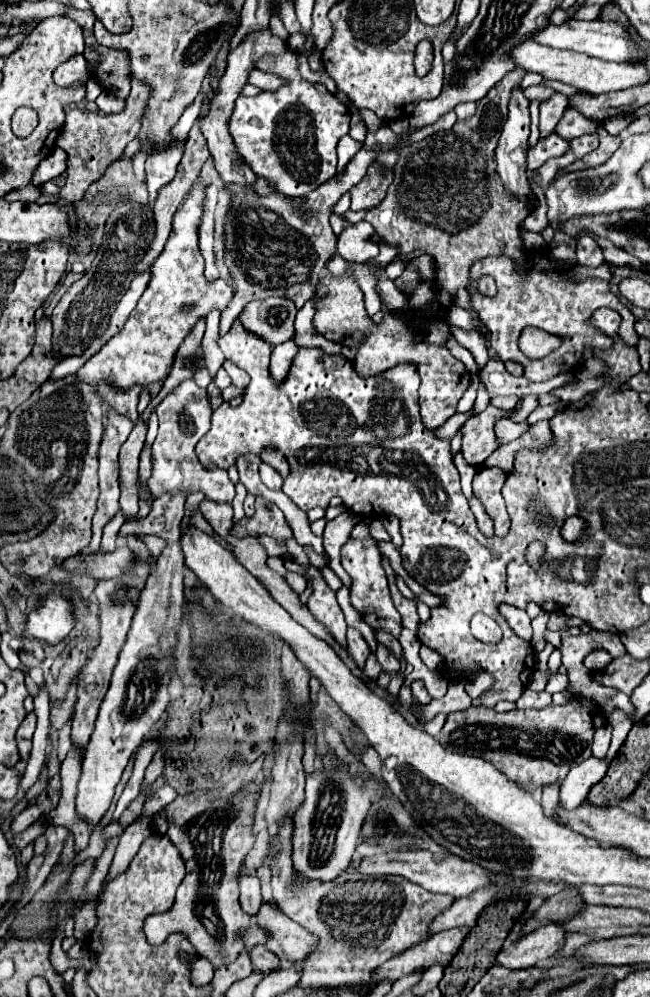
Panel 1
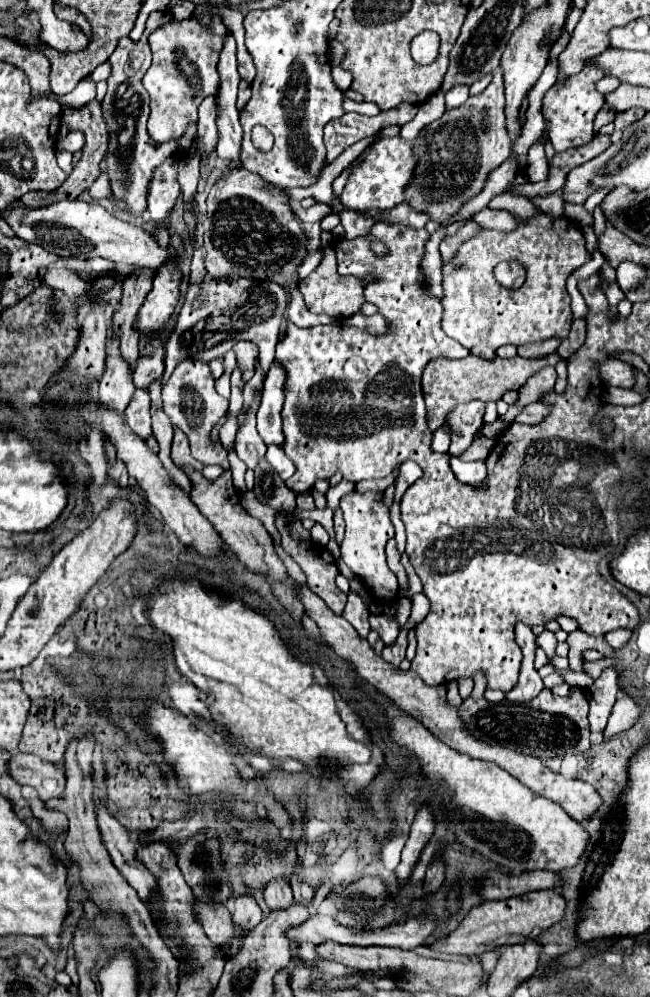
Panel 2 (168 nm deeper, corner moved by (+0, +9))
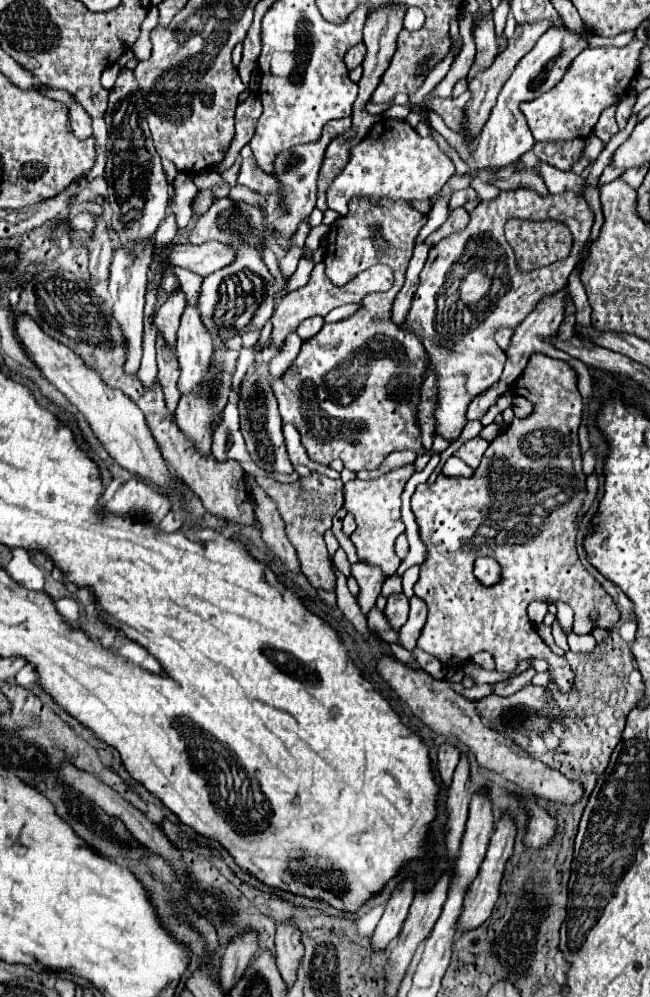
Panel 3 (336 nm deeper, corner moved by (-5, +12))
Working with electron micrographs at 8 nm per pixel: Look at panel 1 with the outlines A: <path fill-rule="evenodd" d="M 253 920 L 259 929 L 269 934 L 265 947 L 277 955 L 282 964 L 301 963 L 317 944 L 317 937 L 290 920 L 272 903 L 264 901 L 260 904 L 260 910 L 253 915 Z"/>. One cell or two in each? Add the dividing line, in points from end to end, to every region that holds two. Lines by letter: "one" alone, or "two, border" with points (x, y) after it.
A: one

